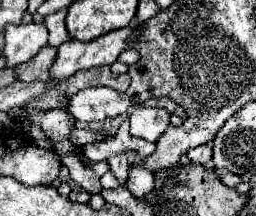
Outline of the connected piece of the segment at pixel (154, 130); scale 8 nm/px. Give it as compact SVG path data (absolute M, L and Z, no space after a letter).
M137 106L133 108L129 120L131 120L131 136L157 142L163 132L169 128L171 114L165 108L145 108Z

